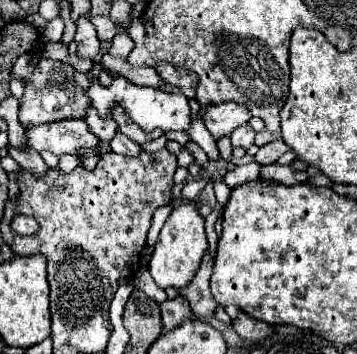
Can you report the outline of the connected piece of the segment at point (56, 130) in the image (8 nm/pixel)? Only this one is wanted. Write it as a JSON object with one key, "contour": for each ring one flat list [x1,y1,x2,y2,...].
{"contour":[[68,118,62,122,50,122,42,126,26,126,24,132,26,132,26,146,34,148,36,152,50,150,56,156,62,154,78,156,78,152,84,150,86,170,94,170,98,164,100,140,88,130,84,120]]}

